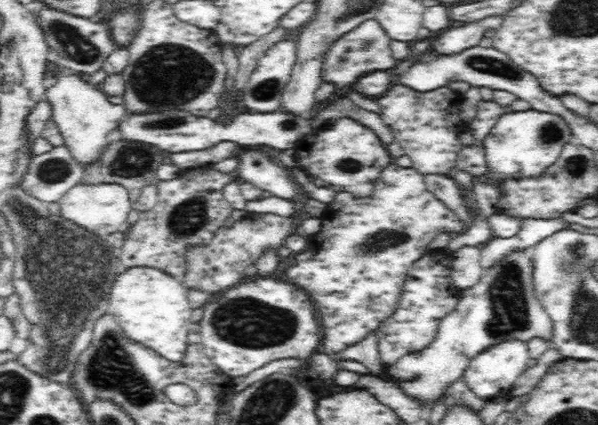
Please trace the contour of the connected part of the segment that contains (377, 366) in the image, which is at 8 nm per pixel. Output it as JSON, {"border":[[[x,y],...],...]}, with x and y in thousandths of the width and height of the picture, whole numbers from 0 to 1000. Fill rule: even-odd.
{"border":[[[624,774],[619,784],[614,784],[614,791],[610,791],[604,805],[597,805],[597,809],[590,809],[590,814],[570,824],[567,833],[560,833],[560,842],[557,845],[562,847],[562,852],[577,852],[577,847],[604,852],[607,861],[614,861],[617,880],[627,885],[637,880],[640,873],[644,875],[645,856],[637,852],[634,821],[632,814],[629,814],[629,805],[634,800],[630,786],[632,779]]]}

